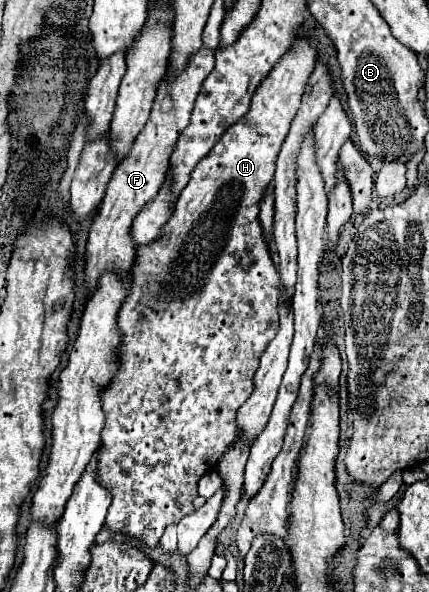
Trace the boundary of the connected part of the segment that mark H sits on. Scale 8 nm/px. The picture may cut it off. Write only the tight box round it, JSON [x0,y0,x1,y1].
[97,36,317,546]

